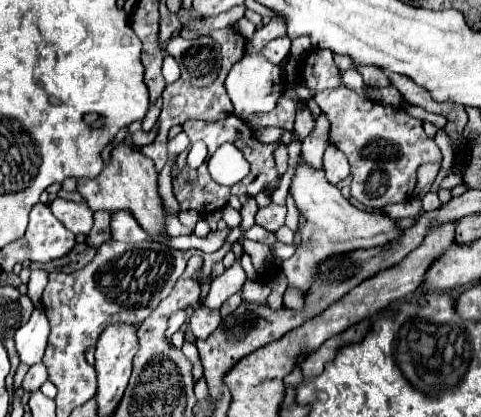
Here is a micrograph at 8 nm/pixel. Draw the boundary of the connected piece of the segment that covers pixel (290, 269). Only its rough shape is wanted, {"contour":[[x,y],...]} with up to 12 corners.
{"contour":[[324,169],[292,179],[306,217],[302,247],[282,263],[306,291],[322,257],[382,247],[402,233],[388,215],[354,207]]}

